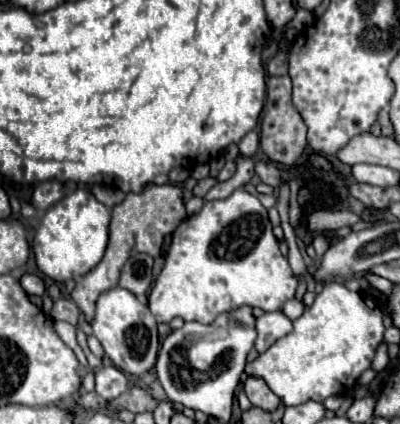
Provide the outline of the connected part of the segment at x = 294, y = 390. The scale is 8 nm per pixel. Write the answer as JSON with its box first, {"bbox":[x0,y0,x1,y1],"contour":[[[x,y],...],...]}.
{"bbox":[245,281,383,407],"contour":[[[335,281],[325,285],[313,305],[293,321],[291,333],[245,365],[245,373],[263,379],[287,407],[301,405],[309,399],[323,403],[329,395],[343,395],[355,387],[359,375],[371,367],[371,359],[383,341],[383,331],[379,303]]]}

